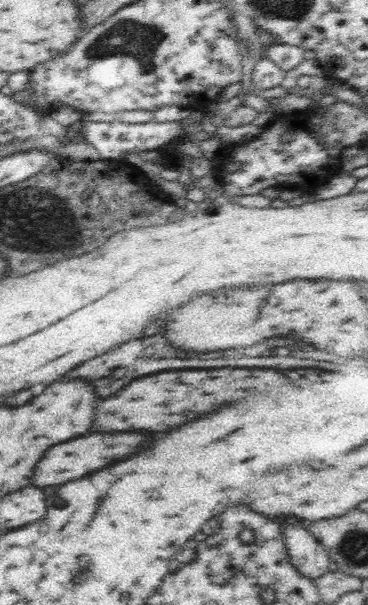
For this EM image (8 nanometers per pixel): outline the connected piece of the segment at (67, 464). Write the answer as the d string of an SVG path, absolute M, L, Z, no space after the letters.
M113 433L113 435L87 435L81 439L71 439L65 443L59 443L51 447L45 457L35 465L33 469L33 485L37 487L51 487L51 485L61 485L67 481L73 481L77 477L83 477L95 469L101 469L109 465L115 459L127 457L137 449L139 443L143 443L147 437L137 435L137 433Z

